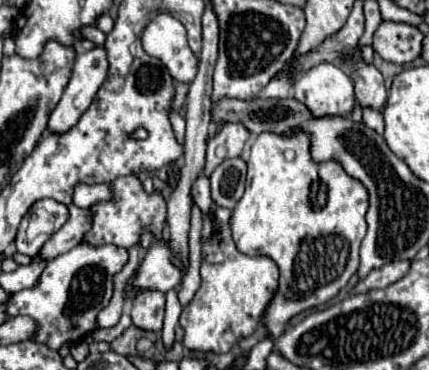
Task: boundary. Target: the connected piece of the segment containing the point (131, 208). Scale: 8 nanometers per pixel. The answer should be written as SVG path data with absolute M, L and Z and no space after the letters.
M124 176L120 180L114 180L112 190L114 190L112 202L92 206L94 220L92 220L92 228L84 236L84 242L116 244L116 246L130 248L132 244L136 244L140 240L140 234L144 230L150 230L156 238L162 238L162 228L166 222L166 202L158 192L148 196L142 188L142 182L138 176Z

